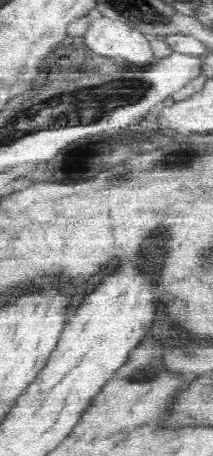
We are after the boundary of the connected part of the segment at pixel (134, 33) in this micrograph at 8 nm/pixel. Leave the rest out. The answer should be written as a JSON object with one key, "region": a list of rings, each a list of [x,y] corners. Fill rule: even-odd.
{"region":[[[102,17],[91,23],[84,37],[87,46],[101,55],[119,55],[135,65],[153,65],[157,57],[147,35],[133,25]]]}

